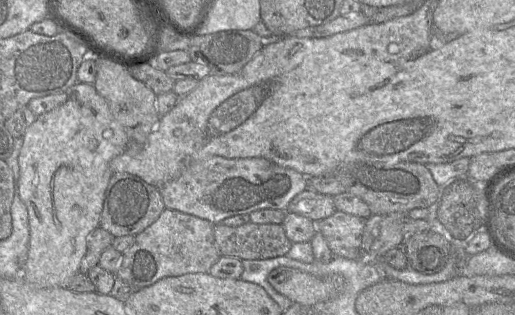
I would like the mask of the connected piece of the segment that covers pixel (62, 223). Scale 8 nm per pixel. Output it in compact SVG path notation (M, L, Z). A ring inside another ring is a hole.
M77 82L71 86L66 93L68 95L68 99L64 104L37 116L35 121L27 128L23 135L23 145L18 156L18 192L28 211L30 232L28 254L20 276L25 281L41 288L67 287L69 280L76 273L80 272L81 260L87 250L88 236L94 229L99 227L105 192L113 175L113 172L109 167L109 163L114 157L122 154L128 144L128 137L123 126L114 118L107 101L96 91L93 84Z

